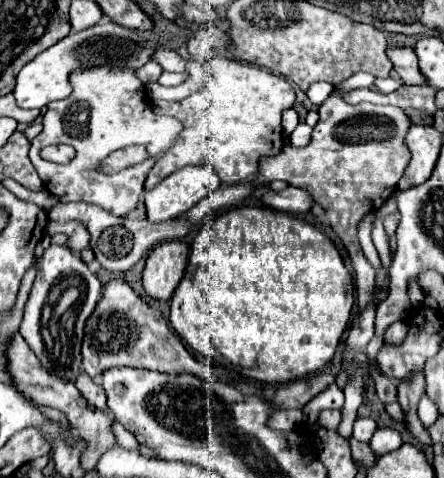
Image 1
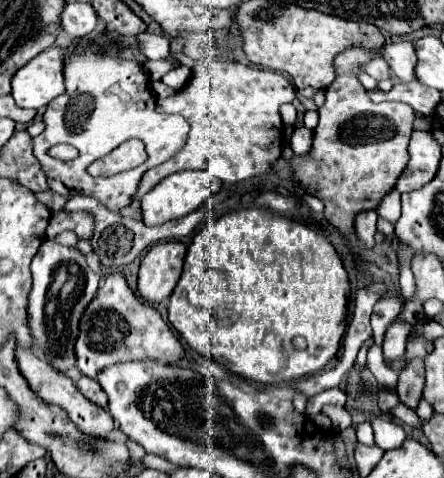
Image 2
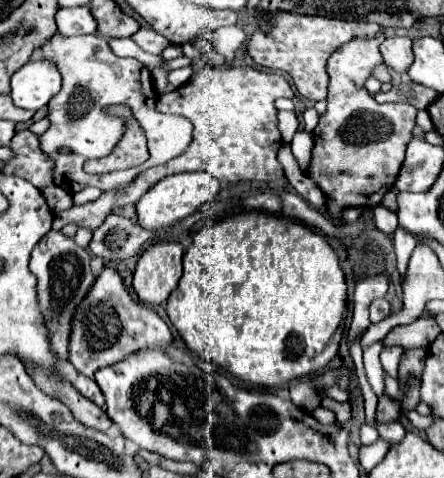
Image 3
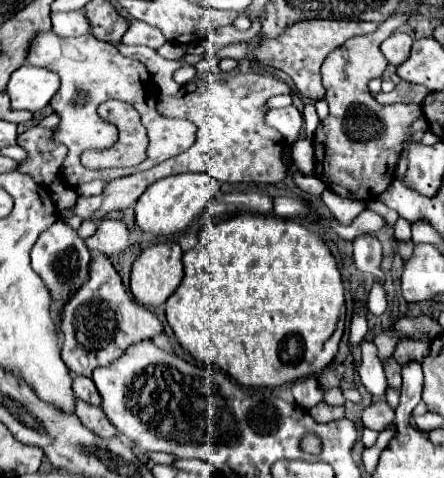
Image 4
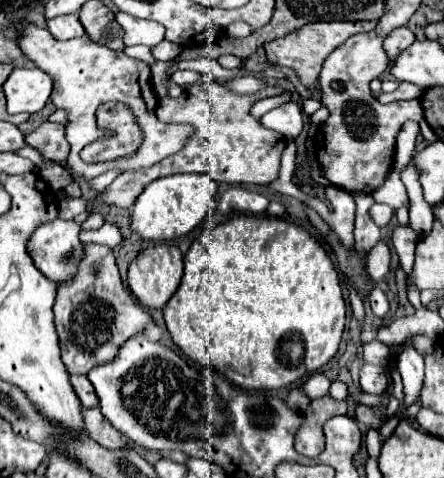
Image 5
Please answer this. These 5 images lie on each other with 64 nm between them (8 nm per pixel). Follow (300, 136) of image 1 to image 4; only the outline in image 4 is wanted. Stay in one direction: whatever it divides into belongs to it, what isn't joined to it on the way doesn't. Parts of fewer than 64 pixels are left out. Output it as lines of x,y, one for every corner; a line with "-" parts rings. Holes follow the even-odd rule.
298,138
292,144
292,160
302,174
314,174
314,148
312,140

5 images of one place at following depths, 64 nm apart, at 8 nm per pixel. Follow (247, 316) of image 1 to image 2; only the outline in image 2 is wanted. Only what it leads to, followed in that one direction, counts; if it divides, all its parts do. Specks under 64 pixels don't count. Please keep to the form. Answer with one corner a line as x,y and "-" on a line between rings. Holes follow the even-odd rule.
265,208
234,210
234,212
228,212
219,217
213,223
206,223
205,227
192,238
192,244
188,246
188,254
186,254
186,246
182,242
176,242
176,240
154,244
148,250
148,254
144,256
144,260
140,264
140,272
138,272
138,292
146,300
158,304
158,302
164,302
164,300
170,298
170,304
168,304
170,316
168,316
168,320
176,328
176,332
188,342
188,346
192,350
216,360
218,364
222,364
230,372
236,372
236,374
240,374
244,378
250,378
250,380
256,380
256,382
264,382
264,384
298,380
298,378
302,378
306,374
322,370
334,358
334,354
338,352
340,338
342,338
342,334
346,330
348,288
350,288
348,272
344,270
336,248
328,242
328,239
319,230
307,223
293,220
290,216
276,216
276,212

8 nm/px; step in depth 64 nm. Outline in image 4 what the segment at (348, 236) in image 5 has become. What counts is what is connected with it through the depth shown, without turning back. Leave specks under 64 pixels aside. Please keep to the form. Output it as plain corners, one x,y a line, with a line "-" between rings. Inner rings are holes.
328,188
322,194
322,202
330,210
330,214
340,222
340,224
350,224
358,215
359,209
365,209
365,202
357,200
346,200
342,196
332,194

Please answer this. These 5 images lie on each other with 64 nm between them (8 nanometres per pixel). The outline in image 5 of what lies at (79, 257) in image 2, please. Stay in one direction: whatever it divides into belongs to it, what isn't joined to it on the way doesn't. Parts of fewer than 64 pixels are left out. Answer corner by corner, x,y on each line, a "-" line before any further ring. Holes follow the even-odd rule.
56,218
52,222
46,222
42,224
30,238
28,242
28,252
34,260
34,266
48,278
52,280
54,284
62,284
66,280
70,280
72,276
76,276
76,270
78,270
78,264
84,256
84,246
78,238
80,234
80,224
76,224
74,220
62,220
62,218

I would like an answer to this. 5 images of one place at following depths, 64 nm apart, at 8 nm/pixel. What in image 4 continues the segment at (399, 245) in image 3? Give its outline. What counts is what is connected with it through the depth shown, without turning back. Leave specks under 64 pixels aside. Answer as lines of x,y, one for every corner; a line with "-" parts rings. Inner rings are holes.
398,218
396,226
394,226
394,240
396,242
410,242
412,234
410,234
410,224
404,218

